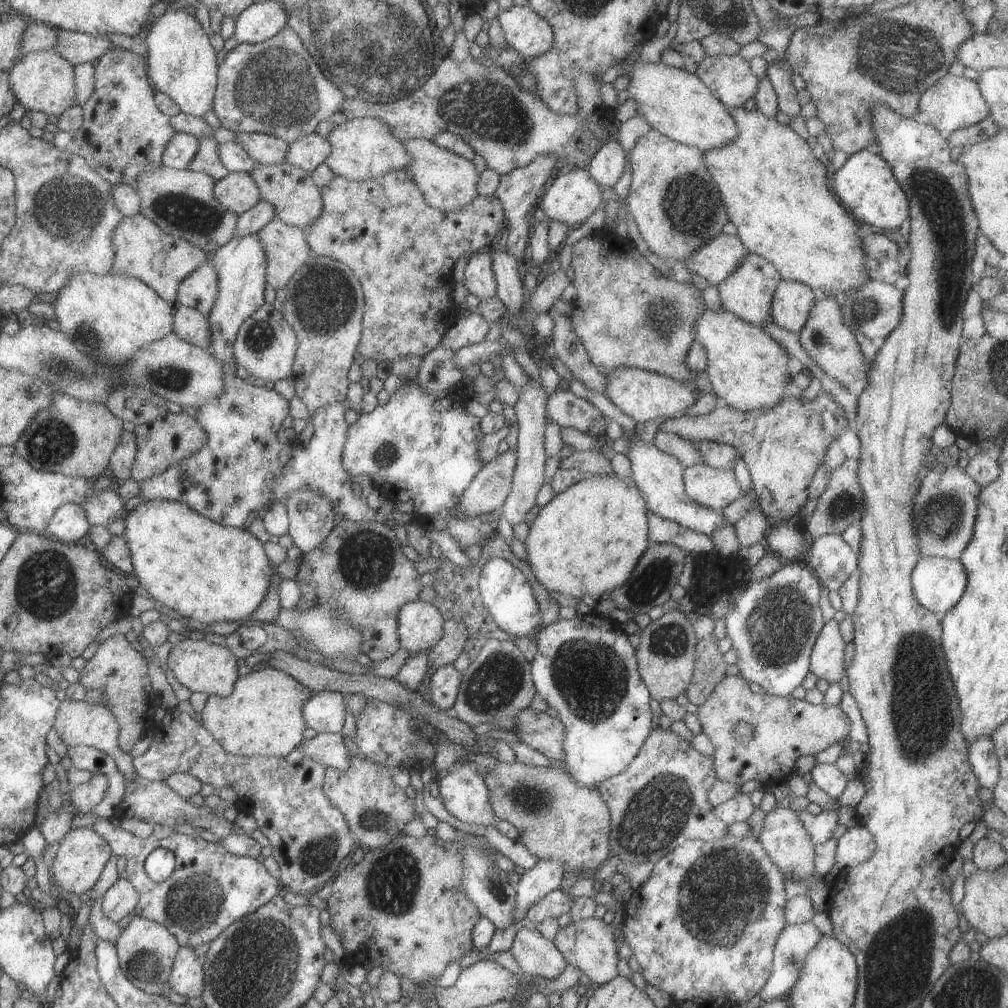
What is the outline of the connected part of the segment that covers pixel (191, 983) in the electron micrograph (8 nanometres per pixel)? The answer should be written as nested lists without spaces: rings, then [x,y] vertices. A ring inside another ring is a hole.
[[[181,947],[172,964],[168,982],[170,988],[186,999],[201,998],[205,986],[202,961],[196,956],[194,948]]]

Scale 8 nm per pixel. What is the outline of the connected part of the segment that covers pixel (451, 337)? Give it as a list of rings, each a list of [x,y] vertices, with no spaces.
[[[469,311],[462,314],[454,326],[450,325],[449,329],[444,332],[440,344],[443,344],[444,348],[450,348],[452,352],[458,352],[466,345],[484,341],[484,338],[488,336],[490,327],[491,322],[480,316],[480,313]]]

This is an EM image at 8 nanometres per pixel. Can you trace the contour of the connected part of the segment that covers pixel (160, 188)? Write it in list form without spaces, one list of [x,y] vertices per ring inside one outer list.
[[[160,166],[154,172],[142,174],[134,190],[140,195],[140,214],[152,220],[166,234],[187,240],[212,256],[233,239],[238,218],[218,202],[212,192],[214,184],[216,181],[208,174]]]

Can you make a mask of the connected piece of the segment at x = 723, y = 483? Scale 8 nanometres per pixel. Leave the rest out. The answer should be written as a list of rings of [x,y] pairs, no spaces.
[[[706,464],[688,466],[683,472],[686,494],[706,508],[721,511],[738,500],[743,488],[732,468],[716,468]]]

